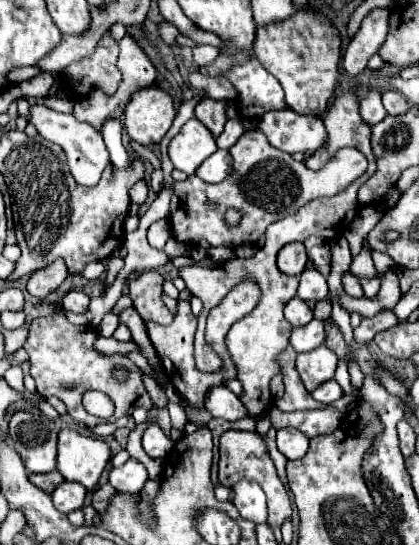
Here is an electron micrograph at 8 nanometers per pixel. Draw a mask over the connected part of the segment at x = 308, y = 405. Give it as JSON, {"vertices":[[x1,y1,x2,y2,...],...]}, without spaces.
{"vertices":[[288,345,282,355,278,355,278,367,282,367,282,381,284,381,284,395,278,399,278,407,282,411,300,411,300,409,322,409,326,405,316,403,312,395,306,391,306,387,300,383,298,371,294,367,296,351]]}

